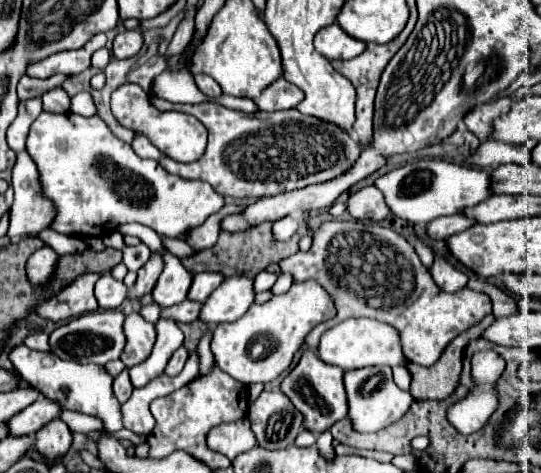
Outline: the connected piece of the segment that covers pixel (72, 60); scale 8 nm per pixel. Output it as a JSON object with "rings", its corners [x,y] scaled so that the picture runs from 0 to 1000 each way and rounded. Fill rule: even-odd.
{"rings":[[[183,72],[146,106],[109,110],[102,118],[91,118],[87,127],[76,127],[72,135],[57,135],[57,144],[50,144],[50,156],[57,165],[91,165],[98,156],[150,156],[165,144],[168,114],[196,93],[198,76]]]}

